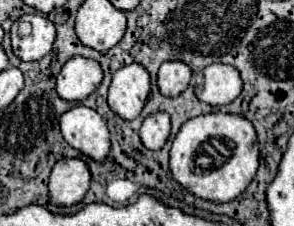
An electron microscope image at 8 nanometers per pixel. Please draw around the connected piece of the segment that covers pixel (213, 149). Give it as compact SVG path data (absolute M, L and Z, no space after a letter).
M202 114L188 120L170 148L170 174L186 192L224 204L240 196L258 170L258 138L250 120L234 114Z

